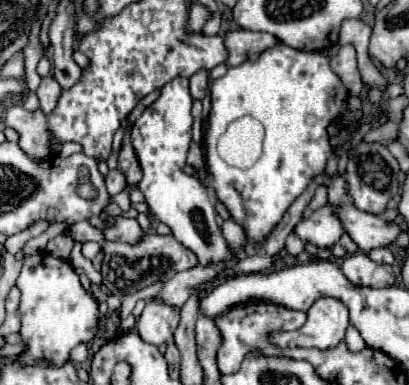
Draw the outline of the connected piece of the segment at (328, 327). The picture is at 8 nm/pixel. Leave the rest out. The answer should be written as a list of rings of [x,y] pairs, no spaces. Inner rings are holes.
[[[317,299],[307,315],[307,323],[289,333],[271,333],[271,341],[279,347],[317,347],[331,349],[345,337],[349,311],[339,299]]]

